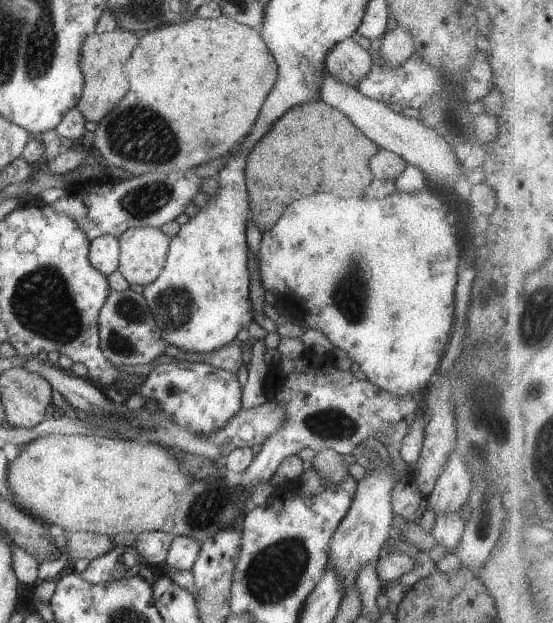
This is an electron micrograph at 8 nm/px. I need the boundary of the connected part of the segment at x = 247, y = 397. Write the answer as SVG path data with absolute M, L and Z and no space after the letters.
M264 339L252 342L252 359L247 365L248 381L241 394L241 407L255 408L266 401L268 365L265 364L264 355L267 351Z

